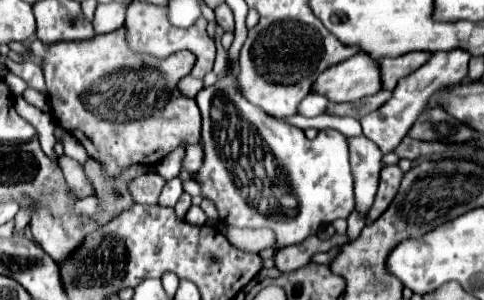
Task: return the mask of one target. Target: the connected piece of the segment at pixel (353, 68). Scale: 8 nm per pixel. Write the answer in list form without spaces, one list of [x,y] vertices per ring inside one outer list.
[[[359,52],[347,62],[339,62],[327,68],[311,88],[313,94],[323,94],[329,102],[357,102],[365,96],[373,96],[381,88],[381,76],[377,62]]]

